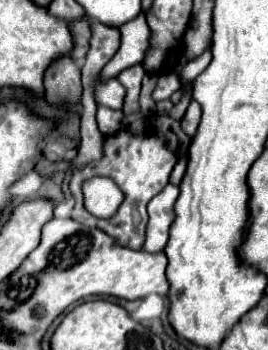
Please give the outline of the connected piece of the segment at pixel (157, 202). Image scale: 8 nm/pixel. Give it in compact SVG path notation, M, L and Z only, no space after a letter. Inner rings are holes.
M167 186L161 194L157 194L149 202L149 224L147 224L147 238L145 238L145 252L161 252L169 240L169 228L175 220L175 202L179 198L179 186ZM165 190L171 190L169 194Z

